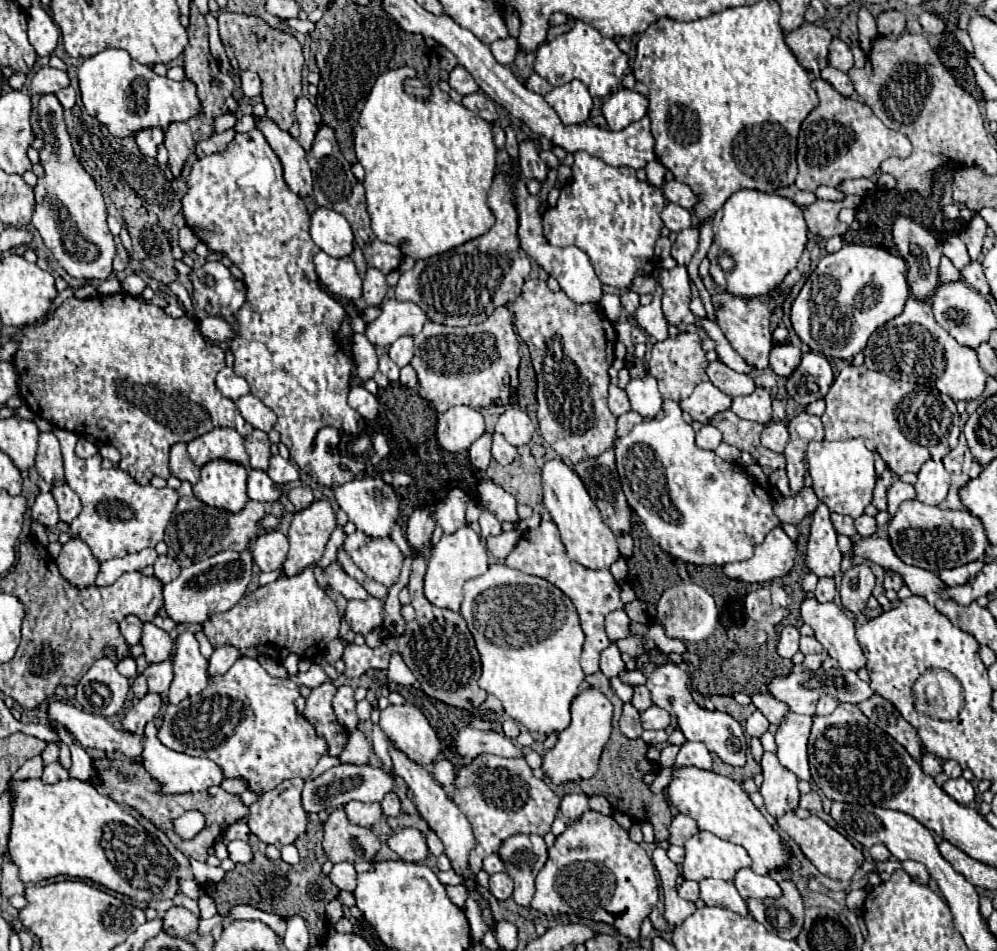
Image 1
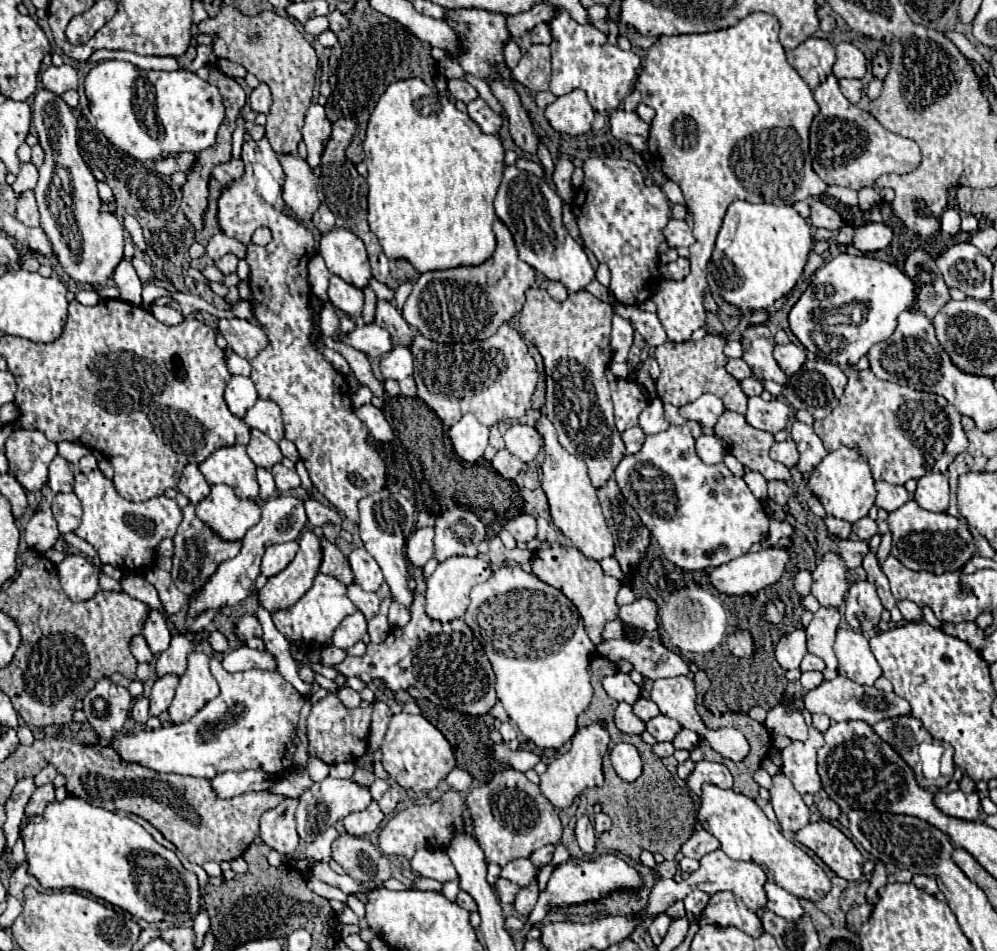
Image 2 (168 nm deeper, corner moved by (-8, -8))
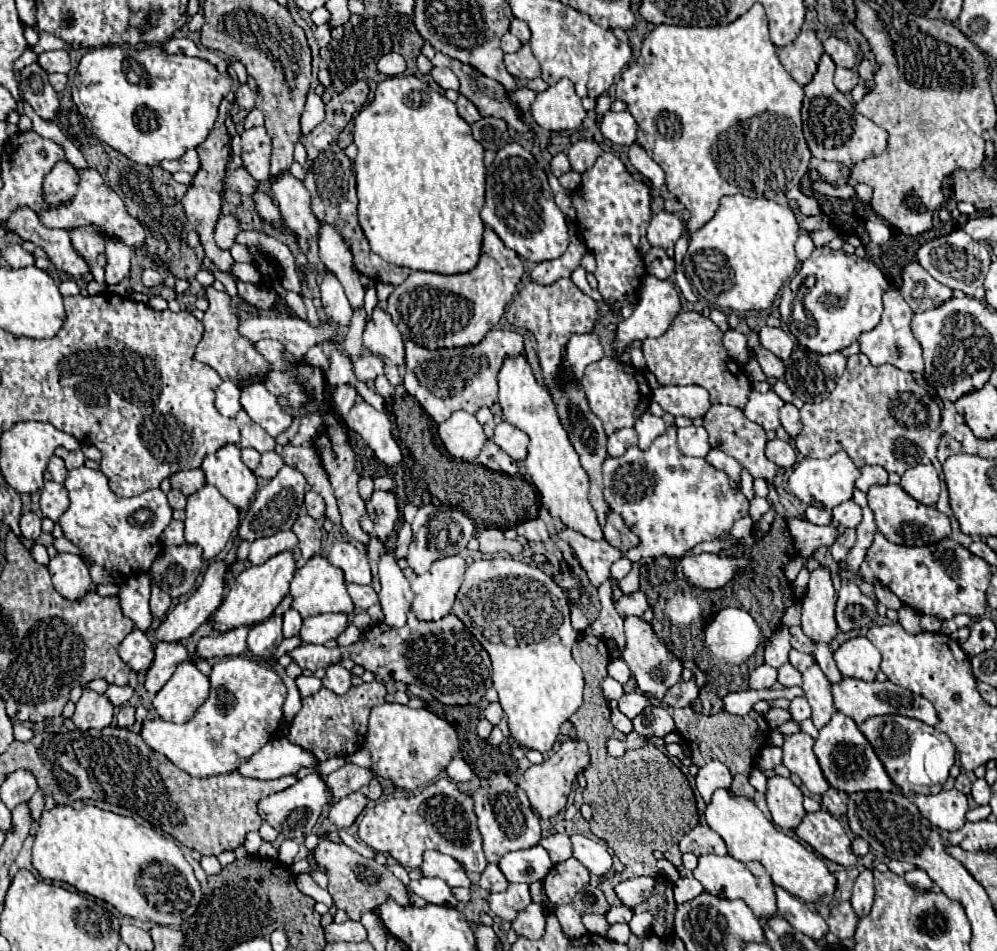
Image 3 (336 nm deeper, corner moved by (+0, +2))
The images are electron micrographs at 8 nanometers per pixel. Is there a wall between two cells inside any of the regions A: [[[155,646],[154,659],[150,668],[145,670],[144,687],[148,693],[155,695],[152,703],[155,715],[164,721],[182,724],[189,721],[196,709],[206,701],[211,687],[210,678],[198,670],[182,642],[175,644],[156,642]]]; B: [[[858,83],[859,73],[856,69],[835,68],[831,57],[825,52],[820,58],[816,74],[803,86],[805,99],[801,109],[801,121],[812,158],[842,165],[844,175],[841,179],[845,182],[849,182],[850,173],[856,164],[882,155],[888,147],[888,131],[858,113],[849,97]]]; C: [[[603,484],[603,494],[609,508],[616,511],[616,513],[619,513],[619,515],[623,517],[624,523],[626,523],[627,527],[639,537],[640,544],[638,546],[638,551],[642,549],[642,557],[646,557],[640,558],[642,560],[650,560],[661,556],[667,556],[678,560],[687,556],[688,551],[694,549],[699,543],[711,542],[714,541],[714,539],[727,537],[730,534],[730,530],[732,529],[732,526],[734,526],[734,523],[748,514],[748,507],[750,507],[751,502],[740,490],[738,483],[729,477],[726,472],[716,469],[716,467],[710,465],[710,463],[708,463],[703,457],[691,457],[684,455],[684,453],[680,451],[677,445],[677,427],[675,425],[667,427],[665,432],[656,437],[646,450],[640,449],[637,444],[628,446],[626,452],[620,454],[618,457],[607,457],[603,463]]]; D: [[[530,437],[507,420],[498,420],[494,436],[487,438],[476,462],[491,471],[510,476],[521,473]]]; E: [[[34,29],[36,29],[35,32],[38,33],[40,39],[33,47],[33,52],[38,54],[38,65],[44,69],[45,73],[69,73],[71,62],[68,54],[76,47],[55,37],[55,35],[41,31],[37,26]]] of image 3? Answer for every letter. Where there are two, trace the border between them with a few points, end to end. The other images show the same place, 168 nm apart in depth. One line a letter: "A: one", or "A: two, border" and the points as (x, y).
A: two, border (188, 657), (176, 666), (169, 679), (155, 694)
B: two, border (835, 68), (834, 85), (848, 96)
C: one
D: two, border (490, 438), (506, 451), (521, 465)
E: two, border (68, 51), (64, 49), (43, 50), (38, 55)

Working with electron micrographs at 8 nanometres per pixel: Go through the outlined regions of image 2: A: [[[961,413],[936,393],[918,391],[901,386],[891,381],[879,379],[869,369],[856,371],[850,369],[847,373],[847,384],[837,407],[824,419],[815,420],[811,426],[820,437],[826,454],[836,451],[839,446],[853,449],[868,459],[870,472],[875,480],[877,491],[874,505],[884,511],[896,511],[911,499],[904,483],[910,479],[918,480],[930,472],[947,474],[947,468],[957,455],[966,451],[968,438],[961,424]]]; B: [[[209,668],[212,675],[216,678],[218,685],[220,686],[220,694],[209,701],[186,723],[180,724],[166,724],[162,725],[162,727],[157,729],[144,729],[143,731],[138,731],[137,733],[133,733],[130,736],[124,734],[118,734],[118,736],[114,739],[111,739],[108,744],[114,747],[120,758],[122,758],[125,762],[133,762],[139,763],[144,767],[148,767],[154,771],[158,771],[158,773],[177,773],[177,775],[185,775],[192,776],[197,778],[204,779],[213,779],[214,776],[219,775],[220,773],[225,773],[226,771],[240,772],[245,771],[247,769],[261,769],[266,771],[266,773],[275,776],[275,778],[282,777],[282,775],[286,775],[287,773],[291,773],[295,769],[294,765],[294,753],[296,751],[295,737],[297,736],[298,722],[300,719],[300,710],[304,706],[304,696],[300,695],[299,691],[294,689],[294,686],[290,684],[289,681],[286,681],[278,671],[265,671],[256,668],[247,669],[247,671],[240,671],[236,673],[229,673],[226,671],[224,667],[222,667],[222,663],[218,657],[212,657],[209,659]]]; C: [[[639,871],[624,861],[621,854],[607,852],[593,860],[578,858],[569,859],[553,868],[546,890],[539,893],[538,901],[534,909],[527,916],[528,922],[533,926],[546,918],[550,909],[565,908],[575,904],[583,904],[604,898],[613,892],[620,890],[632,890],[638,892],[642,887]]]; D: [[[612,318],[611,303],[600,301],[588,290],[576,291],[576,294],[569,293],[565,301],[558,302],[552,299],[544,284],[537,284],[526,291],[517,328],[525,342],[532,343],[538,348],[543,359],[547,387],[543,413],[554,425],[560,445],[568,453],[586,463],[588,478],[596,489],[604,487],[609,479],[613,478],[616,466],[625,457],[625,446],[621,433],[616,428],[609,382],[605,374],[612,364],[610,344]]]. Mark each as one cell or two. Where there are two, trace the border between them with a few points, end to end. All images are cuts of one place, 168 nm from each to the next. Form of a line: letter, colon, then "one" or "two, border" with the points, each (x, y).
A: two, border (875, 481), (881, 479), (903, 486)
B: one
C: one
D: one

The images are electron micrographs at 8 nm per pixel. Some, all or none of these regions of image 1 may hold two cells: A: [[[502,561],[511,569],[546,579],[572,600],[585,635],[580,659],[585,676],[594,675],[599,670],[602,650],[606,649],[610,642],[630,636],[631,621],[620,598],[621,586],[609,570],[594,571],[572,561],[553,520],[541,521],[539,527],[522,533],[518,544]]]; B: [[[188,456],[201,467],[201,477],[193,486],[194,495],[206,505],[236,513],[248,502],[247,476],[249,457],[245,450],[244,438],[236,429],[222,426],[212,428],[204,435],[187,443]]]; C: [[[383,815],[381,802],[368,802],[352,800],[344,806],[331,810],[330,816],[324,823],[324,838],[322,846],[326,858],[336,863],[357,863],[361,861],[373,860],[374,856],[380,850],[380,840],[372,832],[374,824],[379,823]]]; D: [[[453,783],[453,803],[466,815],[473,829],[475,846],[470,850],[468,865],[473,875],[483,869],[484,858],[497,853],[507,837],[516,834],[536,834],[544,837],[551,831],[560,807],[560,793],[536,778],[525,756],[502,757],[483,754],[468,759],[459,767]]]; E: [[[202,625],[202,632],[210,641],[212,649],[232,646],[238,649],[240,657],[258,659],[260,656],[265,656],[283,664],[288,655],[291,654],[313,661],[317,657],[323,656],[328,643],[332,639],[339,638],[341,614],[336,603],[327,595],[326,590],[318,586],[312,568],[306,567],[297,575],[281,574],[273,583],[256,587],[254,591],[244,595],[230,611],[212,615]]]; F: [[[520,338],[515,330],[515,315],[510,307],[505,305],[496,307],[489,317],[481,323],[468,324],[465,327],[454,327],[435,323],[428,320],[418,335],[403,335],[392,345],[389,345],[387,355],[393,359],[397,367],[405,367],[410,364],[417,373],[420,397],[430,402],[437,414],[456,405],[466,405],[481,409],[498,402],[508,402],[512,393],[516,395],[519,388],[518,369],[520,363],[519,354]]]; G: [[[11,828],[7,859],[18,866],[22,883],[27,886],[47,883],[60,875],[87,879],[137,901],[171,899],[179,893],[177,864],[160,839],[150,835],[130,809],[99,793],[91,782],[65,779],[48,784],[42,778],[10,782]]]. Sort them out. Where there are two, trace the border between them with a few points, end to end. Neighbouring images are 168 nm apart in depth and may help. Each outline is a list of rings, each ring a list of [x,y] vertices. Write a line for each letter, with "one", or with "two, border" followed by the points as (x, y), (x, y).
A: two, border (623, 609), (613, 610), (604, 619), (605, 635), (610, 641)
B: two, border (201, 467), (212, 458), (225, 458), (239, 462), (248, 468)
C: two, border (344, 806), (343, 809), (350, 821), (356, 825), (370, 828)
D: one
E: one
F: two, border (413, 336), (413, 350), (410, 363)
G: one

